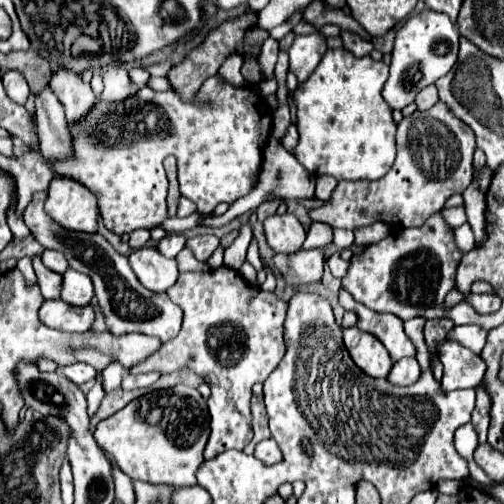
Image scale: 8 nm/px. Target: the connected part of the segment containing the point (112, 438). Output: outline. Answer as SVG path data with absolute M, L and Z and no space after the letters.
M176 385L172 389L162 389L150 395L144 395L112 417L100 421L94 431L96 443L118 463L118 467L130 477L148 483L168 483L176 487L196 485L196 469L204 463L204 447L210 435L210 415L204 397L194 387Z

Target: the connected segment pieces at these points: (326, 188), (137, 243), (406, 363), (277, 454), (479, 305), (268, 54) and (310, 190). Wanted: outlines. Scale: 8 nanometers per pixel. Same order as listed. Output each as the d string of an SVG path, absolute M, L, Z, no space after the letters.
M330 175L316 177L316 197L318 199L326 201L330 197L330 193L332 193L334 187L336 187L336 179L334 177L330 177Z
M148 229L132 231L132 233L130 233L130 241L128 241L128 245L130 245L132 249L140 249L140 247L144 247L144 245L148 243L148 239L150 239L150 231L148 231Z
M408 357L408 359L400 359L398 363L394 363L388 375L388 381L392 385L412 385L418 377L420 377L420 365L414 357Z
M266 439L266 441L260 441L256 445L254 457L258 457L266 465L274 465L274 463L282 461L282 451L280 451L280 447L278 447L278 443L274 439Z
M466 295L466 303L470 303L474 307L476 313L480 315L488 315L488 313L496 313L500 309L500 297L498 295Z
M268 37L264 43L262 43L262 53L260 53L260 65L262 65L262 71L264 71L264 77L272 77L274 73L274 65L276 65L276 55L278 55L278 39L274 37Z
M270 137L270 139L266 141L266 145L264 145L264 171L262 171L262 175L260 175L260 183L258 183L256 191L252 191L252 193L248 193L246 197L234 201L234 203L230 205L230 209L228 209L224 215L220 215L220 217L214 215L214 213L212 213L212 215L204 215L204 217L200 219L200 225L202 225L202 227L210 227L210 229L222 227L222 225L230 223L232 219L236 219L238 215L244 215L246 211L256 209L256 207L264 201L264 197L266 197L268 193L274 193L274 195L280 197L280 199L312 199L312 195L314 195L314 175L310 175L310 173L282 147L282 143L276 141L274 137Z

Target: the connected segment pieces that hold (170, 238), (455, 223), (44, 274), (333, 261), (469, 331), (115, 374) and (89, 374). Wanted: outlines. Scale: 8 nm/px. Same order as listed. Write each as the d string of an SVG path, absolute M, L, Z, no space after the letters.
M166 233L164 235L164 239L158 243L158 251L162 253L162 255L166 255L166 257L176 257L178 255L178 251L182 249L186 245L186 237L182 235L182 233L174 233L174 235L170 235L170 233Z
M452 207L452 209L442 209L442 215L450 227L460 227L466 223L466 211L464 207Z
M34 257L34 271L36 271L38 285L40 285L40 291L42 291L44 299L60 299L62 275L48 271L48 269L44 267L44 263L40 261L40 257Z
M336 253L336 255L332 255L330 259L328 259L328 267L330 267L330 271L334 277L338 277L338 279L342 279L344 275L346 275L346 269L348 269L348 261L342 261L340 259L340 255Z
M458 325L448 333L448 339L462 343L464 347L472 349L474 353L480 353L484 349L486 337L488 337L488 331L478 325Z
M116 363L108 365L108 367L102 371L102 387L104 387L106 393L110 393L110 391L114 391L114 389L120 387L122 373L124 373L124 369L122 369L120 365L116 365Z
M86 363L68 365L68 367L62 369L62 373L64 373L70 381L74 381L76 385L82 385L82 383L86 383L86 381L90 381L90 379L96 379L96 375L98 375L98 371L96 371L92 365L86 365Z

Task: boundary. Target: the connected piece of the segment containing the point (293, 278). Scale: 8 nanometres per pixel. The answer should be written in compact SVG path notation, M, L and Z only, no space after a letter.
M300 249L294 255L276 255L274 265L292 285L310 285L322 279L324 253L322 249Z

